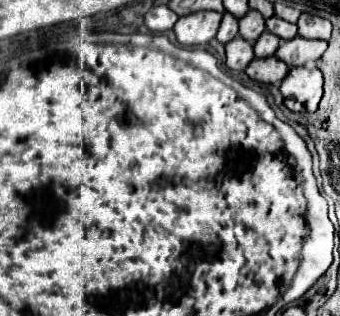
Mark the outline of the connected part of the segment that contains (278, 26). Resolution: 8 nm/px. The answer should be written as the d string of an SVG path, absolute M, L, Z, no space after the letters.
M271 17L271 19L267 19L265 25L267 25L267 31L275 33L275 35L277 35L279 39L283 39L283 41L293 39L293 37L297 35L297 25L287 23L287 21L279 19L279 17Z

